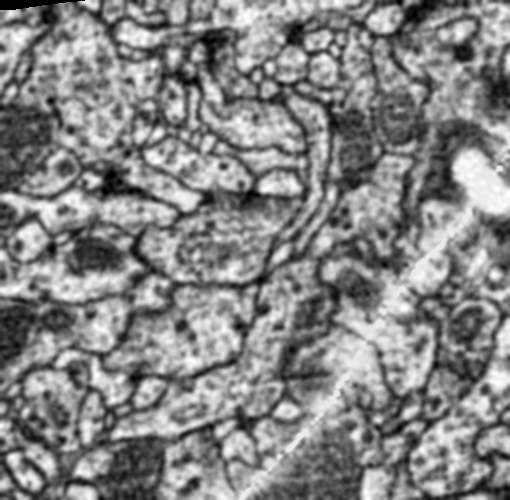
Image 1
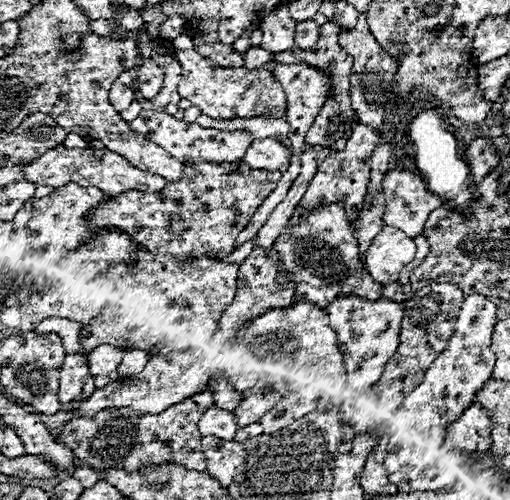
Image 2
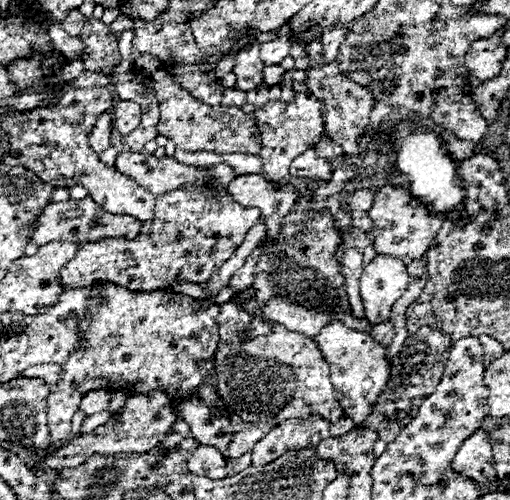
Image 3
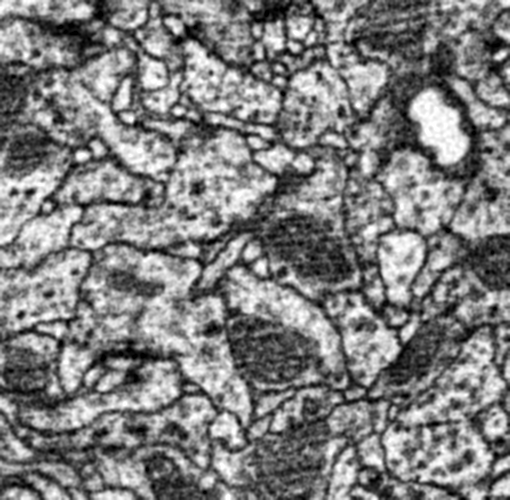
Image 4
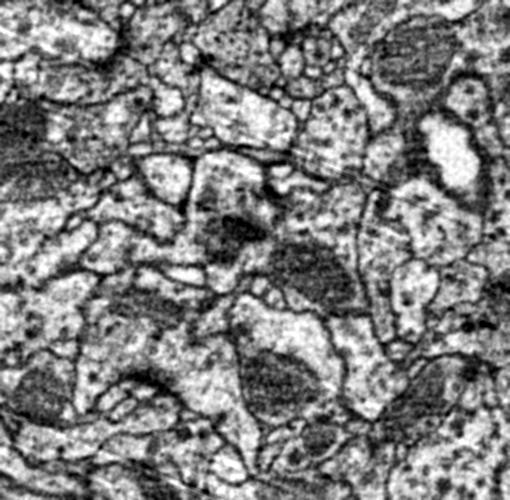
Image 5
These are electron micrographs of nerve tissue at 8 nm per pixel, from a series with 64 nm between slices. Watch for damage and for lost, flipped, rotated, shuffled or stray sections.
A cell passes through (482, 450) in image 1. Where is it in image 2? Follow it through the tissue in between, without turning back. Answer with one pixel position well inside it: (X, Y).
(474, 432)

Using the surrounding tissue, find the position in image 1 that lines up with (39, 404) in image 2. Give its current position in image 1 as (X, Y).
(60, 437)

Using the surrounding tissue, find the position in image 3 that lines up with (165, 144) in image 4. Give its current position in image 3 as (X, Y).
(143, 181)

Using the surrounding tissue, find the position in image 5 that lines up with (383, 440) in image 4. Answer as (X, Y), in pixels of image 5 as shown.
(389, 483)

